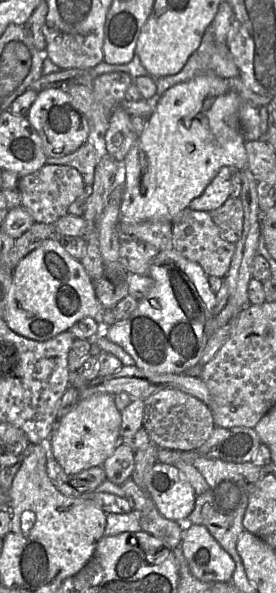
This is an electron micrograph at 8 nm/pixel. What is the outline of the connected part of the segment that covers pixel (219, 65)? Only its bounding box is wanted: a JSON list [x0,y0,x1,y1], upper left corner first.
[155,25,239,98]

